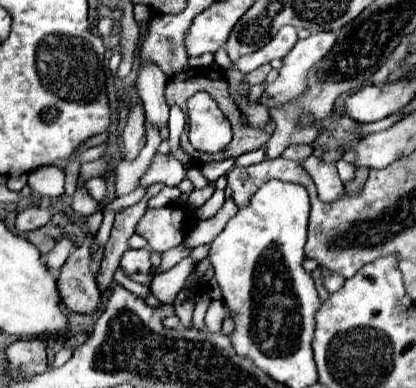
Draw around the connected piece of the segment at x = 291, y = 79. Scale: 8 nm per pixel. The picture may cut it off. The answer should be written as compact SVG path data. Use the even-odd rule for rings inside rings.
M320 31L310 35L308 39L302 39L294 45L294 49L284 57L284 67L280 69L278 79L268 85L262 105L274 107L290 101L292 97L298 97L306 89L306 75L310 67L320 61L334 45L336 33L334 31Z

